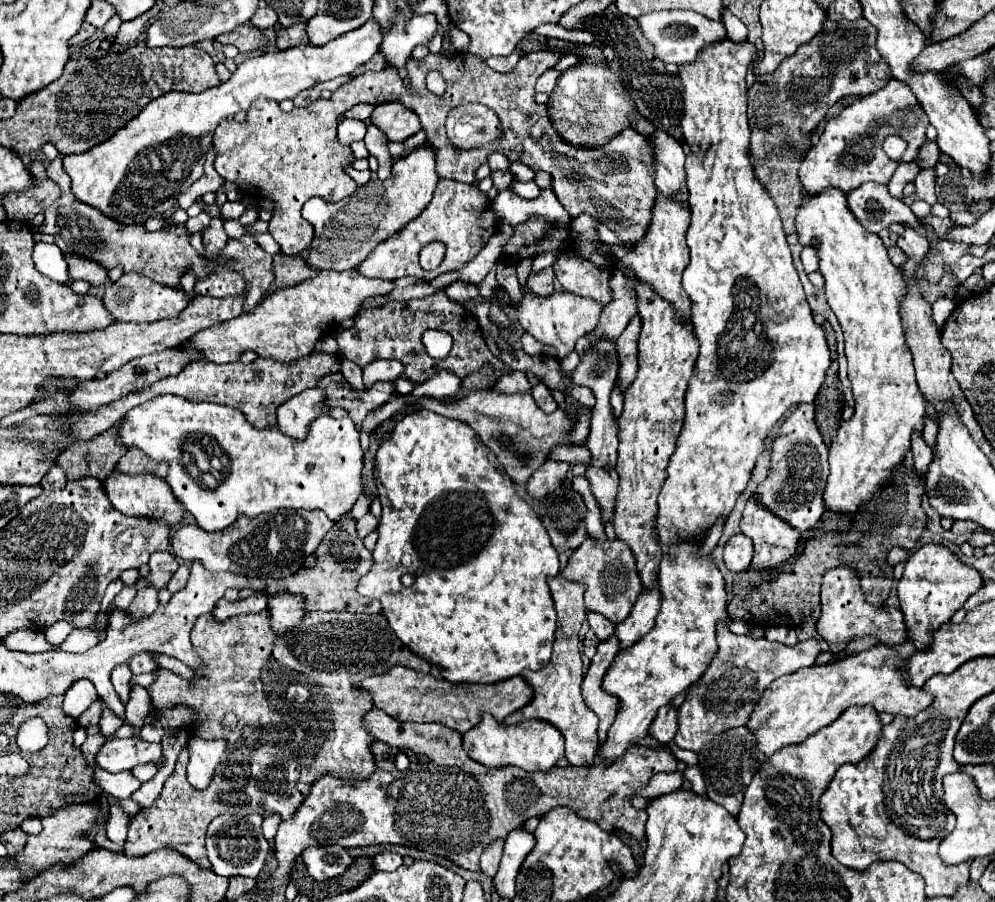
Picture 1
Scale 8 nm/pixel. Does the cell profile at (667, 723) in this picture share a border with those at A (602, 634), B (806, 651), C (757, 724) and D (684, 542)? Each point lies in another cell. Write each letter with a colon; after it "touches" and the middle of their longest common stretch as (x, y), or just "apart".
A: apart
B: touches (677, 724)
C: apart
D: touches (655, 716)

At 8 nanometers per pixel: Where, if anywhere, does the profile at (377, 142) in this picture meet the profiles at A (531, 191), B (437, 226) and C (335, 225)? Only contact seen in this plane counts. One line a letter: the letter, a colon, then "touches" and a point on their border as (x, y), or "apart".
A: apart
B: apart
C: touches (389, 172)

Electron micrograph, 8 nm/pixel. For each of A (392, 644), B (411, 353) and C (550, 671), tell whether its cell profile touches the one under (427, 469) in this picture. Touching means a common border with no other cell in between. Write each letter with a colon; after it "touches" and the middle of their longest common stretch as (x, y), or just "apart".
A: touches (402, 641)
B: apart
C: touches (554, 631)

